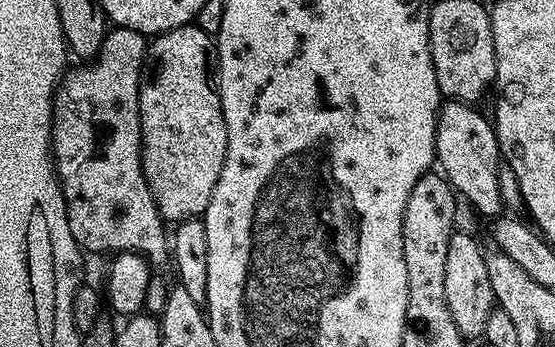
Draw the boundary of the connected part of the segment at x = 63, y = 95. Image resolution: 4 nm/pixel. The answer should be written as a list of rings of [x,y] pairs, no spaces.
[[[114,26],[106,30],[97,56],[77,66],[81,67],[66,70],[53,93],[51,136],[53,165],[61,183],[71,237],[86,252],[136,253],[153,265],[164,259],[166,262],[171,247],[167,223],[155,205],[141,164],[141,81],[147,67],[146,36],[135,29]]]

